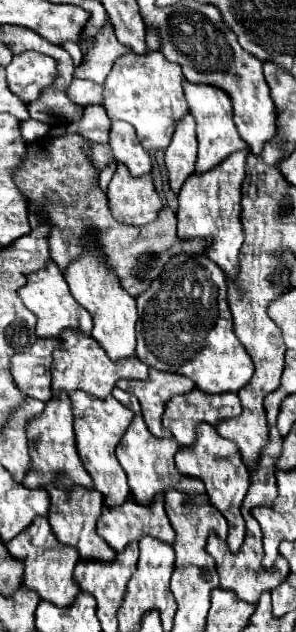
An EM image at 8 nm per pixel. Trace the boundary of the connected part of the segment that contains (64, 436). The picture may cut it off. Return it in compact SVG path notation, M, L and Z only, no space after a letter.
M61 394L57 400L49 400L45 404L45 412L29 422L27 438L29 438L29 454L33 456L33 462L31 462L31 470L23 478L25 488L45 488L49 484L57 484L63 490L71 490L73 486L93 488L93 480L85 470L81 458L77 456L77 446L73 436L73 412L67 394Z

